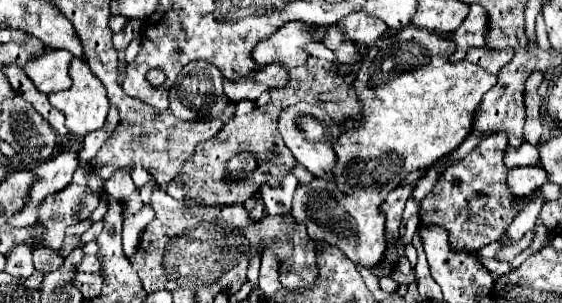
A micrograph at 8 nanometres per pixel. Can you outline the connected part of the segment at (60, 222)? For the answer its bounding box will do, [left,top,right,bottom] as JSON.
[38,169,98,249]

